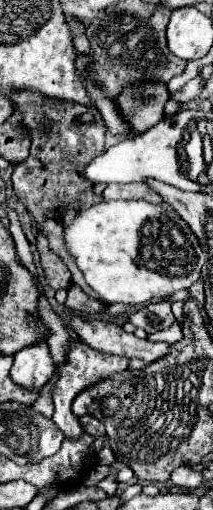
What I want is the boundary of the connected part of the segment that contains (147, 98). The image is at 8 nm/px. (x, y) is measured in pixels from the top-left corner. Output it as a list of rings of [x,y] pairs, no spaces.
[[[147,82],[147,86],[131,86],[131,90],[123,90],[123,94],[117,96],[117,104],[133,130],[145,132],[163,118],[163,106],[169,98],[171,94],[165,84]]]

